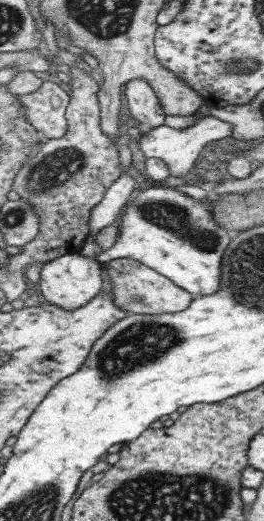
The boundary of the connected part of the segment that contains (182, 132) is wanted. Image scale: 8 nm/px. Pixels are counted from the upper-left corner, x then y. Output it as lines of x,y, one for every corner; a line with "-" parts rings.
207,115
197,124
183,129
173,128
167,124
155,127
148,133
140,134
138,144
146,158
161,158
169,165
172,181
178,176
187,177
187,174
193,170
193,166
199,164
197,158
209,142
218,141
225,144
230,142
231,134
232,126
228,122
216,116

